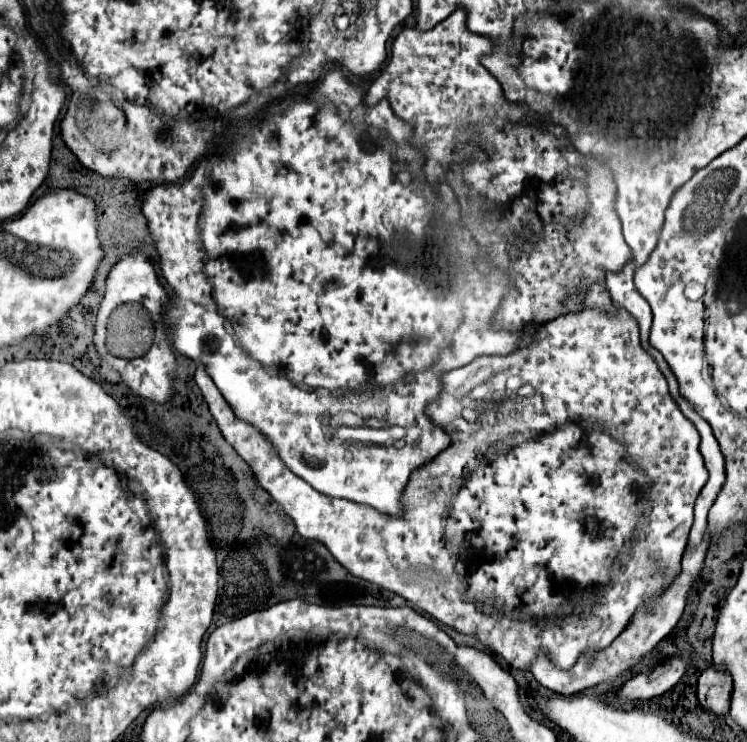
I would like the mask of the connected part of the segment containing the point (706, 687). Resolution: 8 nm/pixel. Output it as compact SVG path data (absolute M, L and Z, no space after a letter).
M709 665L701 675L697 683L697 697L703 709L713 711L717 715L725 715L729 711L729 699L731 699L731 675L723 667Z

